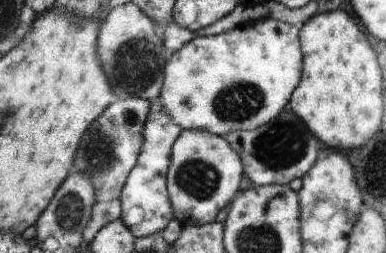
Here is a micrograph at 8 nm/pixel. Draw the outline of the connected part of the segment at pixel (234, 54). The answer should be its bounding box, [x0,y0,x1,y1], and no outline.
[159,19,303,138]

